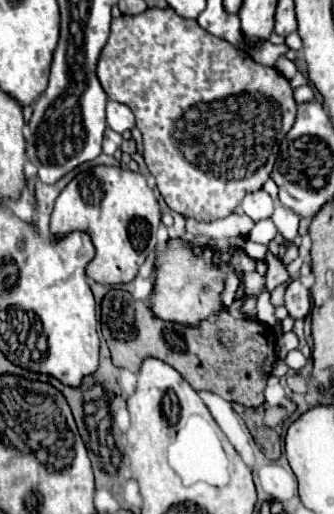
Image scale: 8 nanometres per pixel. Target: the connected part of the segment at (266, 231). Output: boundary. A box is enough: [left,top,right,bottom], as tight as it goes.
[249,219,277,245]

